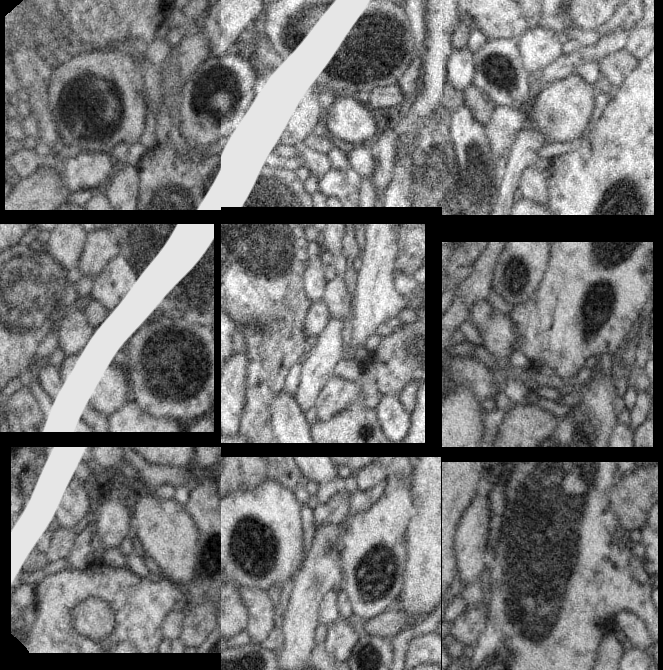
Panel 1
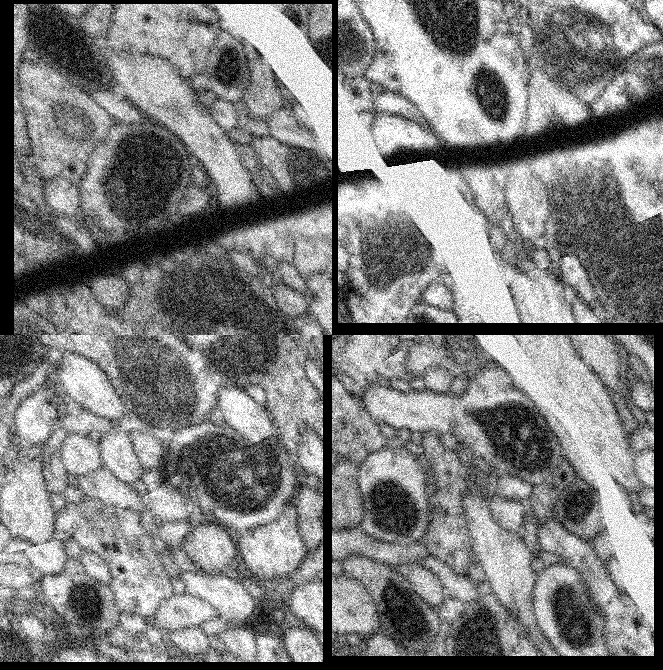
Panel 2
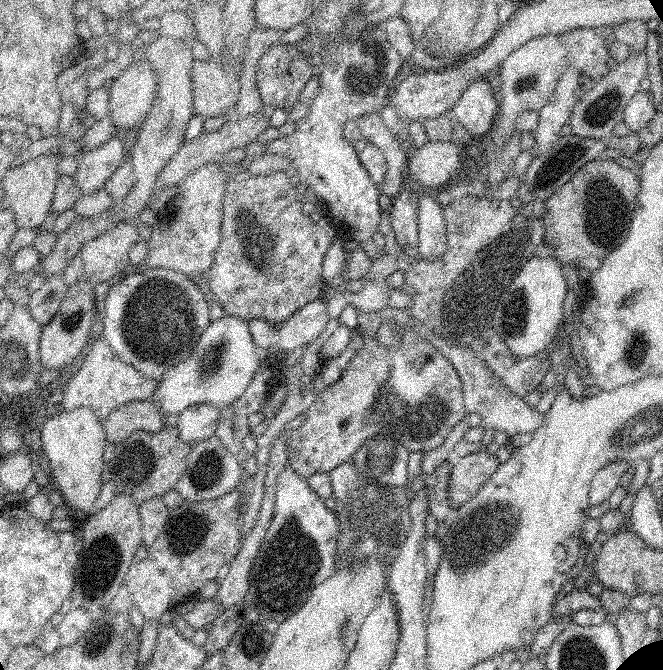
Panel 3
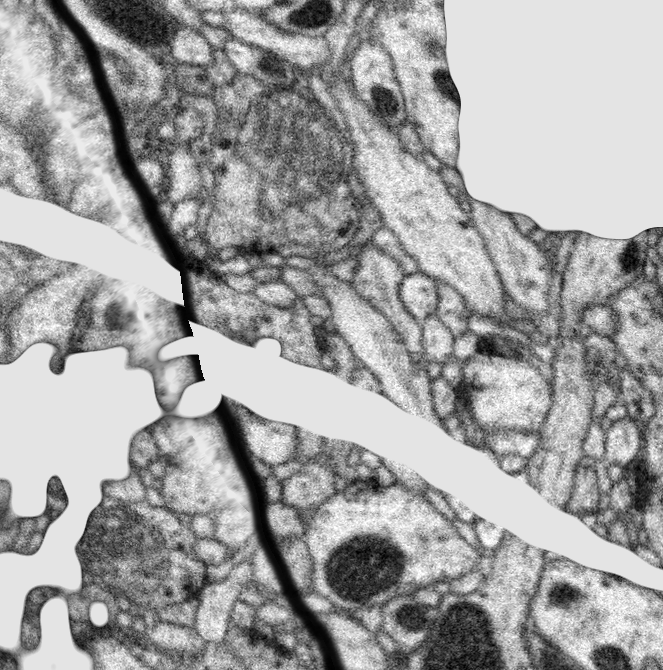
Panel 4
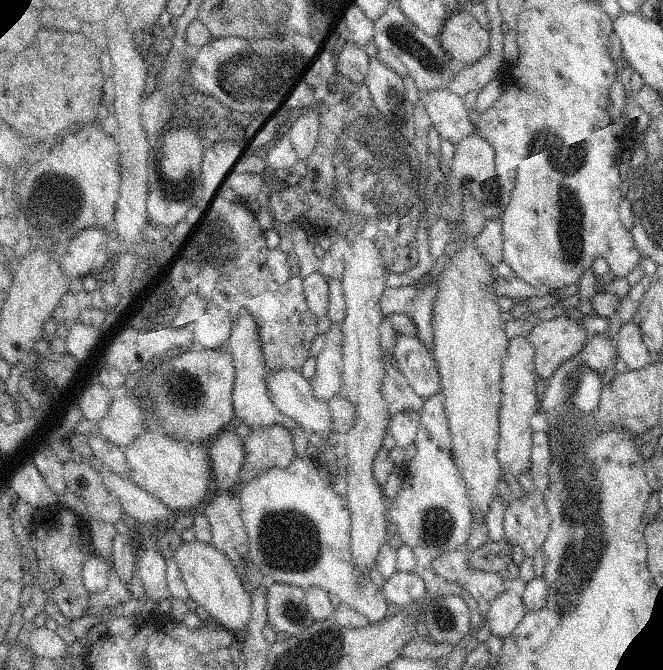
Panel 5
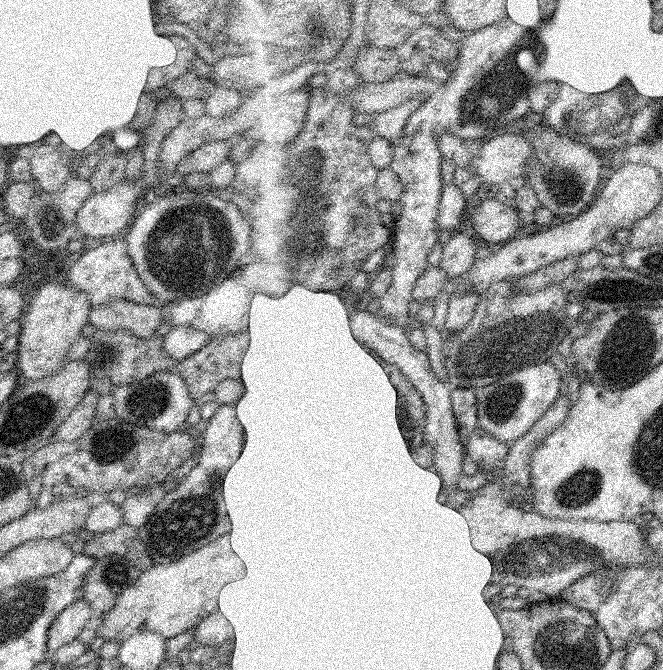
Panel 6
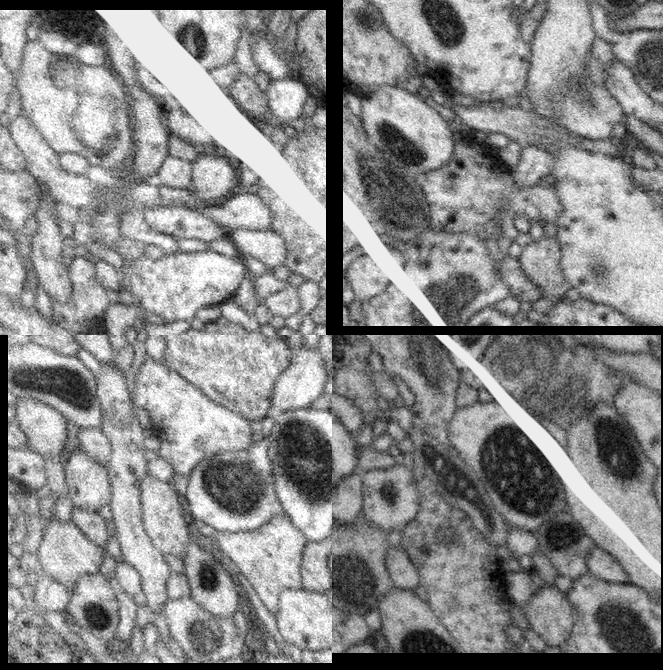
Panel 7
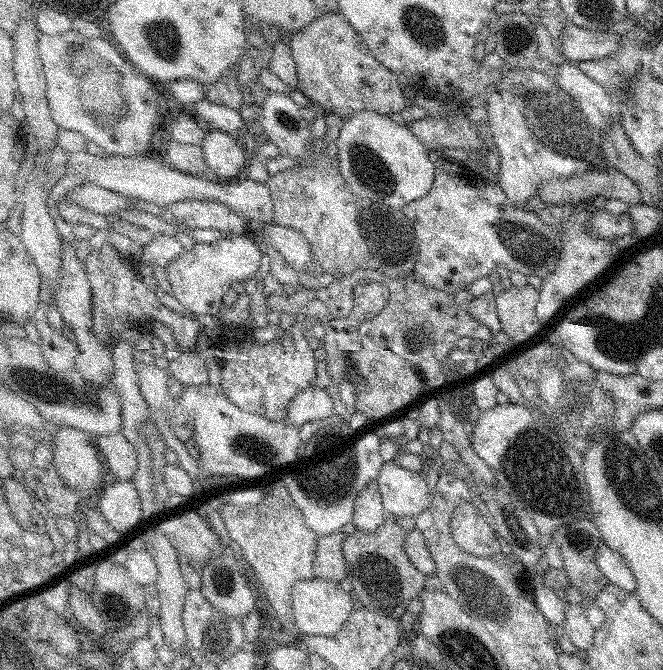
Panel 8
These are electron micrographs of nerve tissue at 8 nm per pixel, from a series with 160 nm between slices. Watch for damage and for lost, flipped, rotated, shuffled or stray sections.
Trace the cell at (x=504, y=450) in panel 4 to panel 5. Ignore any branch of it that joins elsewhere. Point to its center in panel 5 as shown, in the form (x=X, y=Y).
(x=486, y=587)

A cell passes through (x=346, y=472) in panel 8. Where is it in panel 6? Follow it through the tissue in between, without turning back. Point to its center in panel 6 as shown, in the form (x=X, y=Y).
(x=230, y=308)

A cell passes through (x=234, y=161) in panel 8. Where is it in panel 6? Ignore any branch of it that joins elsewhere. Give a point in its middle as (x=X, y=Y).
(x=494, y=223)

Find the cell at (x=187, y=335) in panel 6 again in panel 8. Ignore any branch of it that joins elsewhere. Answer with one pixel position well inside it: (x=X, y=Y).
(x=370, y=516)

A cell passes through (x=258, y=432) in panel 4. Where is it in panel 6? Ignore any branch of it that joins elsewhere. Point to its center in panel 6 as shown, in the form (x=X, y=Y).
(x=197, y=512)

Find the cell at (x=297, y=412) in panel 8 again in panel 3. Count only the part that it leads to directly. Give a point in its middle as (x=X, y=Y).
(x=306, y=326)

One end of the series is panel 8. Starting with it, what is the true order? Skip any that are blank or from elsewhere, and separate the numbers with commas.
8, 7, 3, 6, 2, 1, 5, 4

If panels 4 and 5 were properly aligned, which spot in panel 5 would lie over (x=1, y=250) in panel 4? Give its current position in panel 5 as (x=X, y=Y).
(x=101, y=75)

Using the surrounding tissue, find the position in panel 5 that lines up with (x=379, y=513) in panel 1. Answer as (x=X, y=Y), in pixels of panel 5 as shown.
(x=420, y=475)

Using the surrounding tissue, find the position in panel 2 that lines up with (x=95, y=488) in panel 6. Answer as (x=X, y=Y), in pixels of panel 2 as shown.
(x=481, y=546)

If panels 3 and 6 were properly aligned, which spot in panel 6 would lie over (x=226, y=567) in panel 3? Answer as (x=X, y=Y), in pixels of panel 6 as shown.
(x=126, y=493)

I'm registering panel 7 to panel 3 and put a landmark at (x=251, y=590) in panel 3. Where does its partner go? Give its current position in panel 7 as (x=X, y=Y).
(x=515, y=509)

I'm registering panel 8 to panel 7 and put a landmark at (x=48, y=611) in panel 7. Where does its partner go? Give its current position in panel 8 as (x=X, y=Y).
(x=57, y=594)

